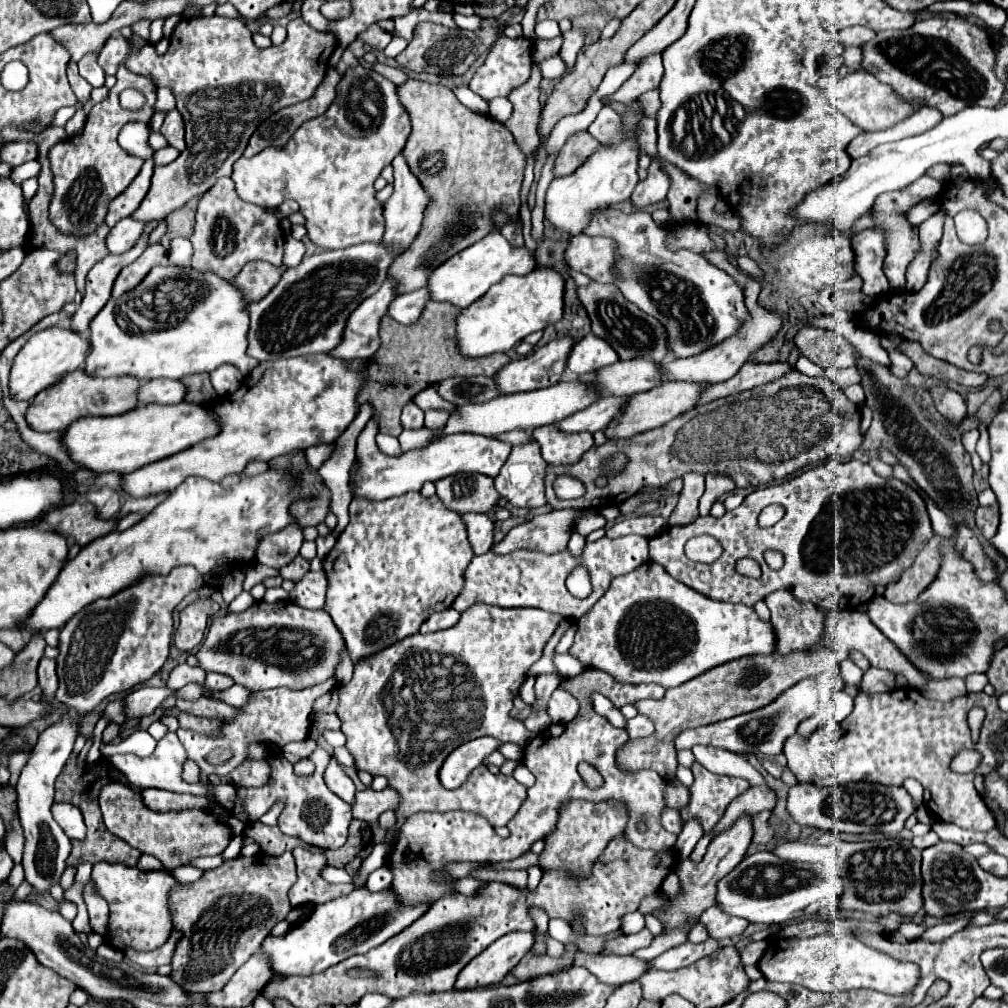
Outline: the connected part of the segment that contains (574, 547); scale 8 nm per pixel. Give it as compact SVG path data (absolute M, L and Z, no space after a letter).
M572 533L572 537L570 537L570 543L568 543L568 551L570 553L574 553L574 557L582 557L582 547L586 545L586 539L582 537L582 535L578 535L578 533Z

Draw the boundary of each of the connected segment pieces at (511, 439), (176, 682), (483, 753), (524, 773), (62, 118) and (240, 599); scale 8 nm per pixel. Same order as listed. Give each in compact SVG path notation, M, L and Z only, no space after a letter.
M510 431L510 433L502 433L502 437L496 437L498 441L506 441L510 445L520 445L520 443L526 443L530 441L530 435L526 431Z
M186 663L177 665L168 677L167 687L178 690L188 683L198 683L202 687L204 685L206 672L199 667L191 667Z
M482 737L460 745L446 757L442 769L438 771L440 783L446 789L458 789L466 781L470 771L476 769L490 753L498 751L500 745L502 743L494 737Z
M518 761L516 769L514 769L514 779L520 781L522 785L526 785L526 787L532 787L534 785L534 775L528 771L528 767L522 761Z
M80 103L74 105L74 107L62 107L62 109L58 109L58 113L54 115L54 121L50 121L50 127L64 127L66 121L68 121L78 109L82 109Z
M242 591L230 605L228 605L228 611L234 611L234 613L240 613L240 611L246 611L248 607L252 607L256 603L256 599L248 593L248 591Z

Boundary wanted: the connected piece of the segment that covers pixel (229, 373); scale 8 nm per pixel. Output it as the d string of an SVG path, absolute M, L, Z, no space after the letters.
M220 365L218 369L214 369L210 373L210 377L212 377L212 385L220 397L228 397L242 383L242 375L234 365Z

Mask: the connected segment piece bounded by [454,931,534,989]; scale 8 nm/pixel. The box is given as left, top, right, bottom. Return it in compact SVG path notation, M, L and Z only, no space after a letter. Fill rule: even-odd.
M514 931L500 937L490 947L486 947L462 973L458 975L456 989L478 989L500 983L508 971L532 949L534 935Z

